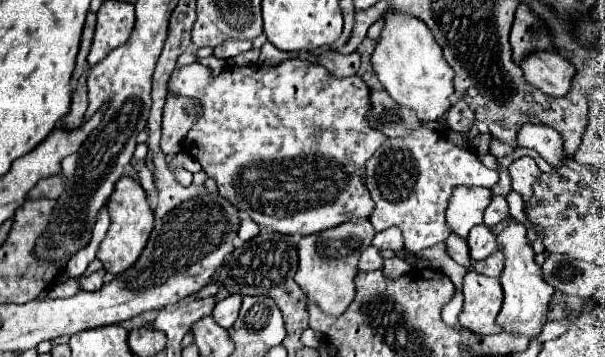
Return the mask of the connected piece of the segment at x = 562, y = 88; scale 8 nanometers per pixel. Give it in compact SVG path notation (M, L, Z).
M553 50L527 56L521 62L521 70L531 86L551 96L565 96L571 90L571 78L575 76L575 66Z

